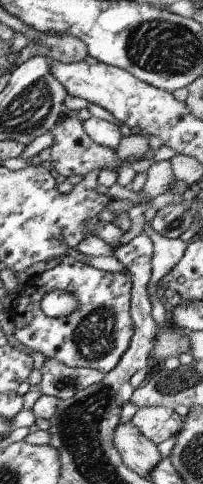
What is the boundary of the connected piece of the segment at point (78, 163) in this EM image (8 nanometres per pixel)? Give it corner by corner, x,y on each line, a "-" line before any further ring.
75,110
62,111
58,120
52,125
50,129
52,135
52,144
49,148
49,157
47,158
47,164
54,172
54,174
63,175
63,177
69,177
69,175
85,175
93,169
109,169
113,173
123,165
123,162
127,161
130,164
137,161
135,157
128,157
125,160
121,160
112,149
103,147
98,143
95,143
82,128
82,121
77,119

